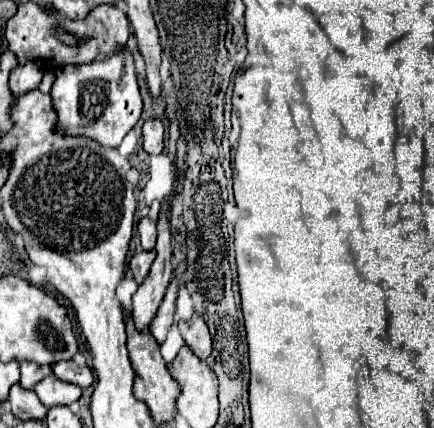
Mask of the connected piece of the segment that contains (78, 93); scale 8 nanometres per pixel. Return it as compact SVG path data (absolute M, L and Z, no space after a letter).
M118 50L110 58L92 64L66 64L54 70L54 76L50 96L58 114L56 132L62 136L84 136L100 142L104 148L118 148L142 112L142 96L134 88L136 72L130 50Z

